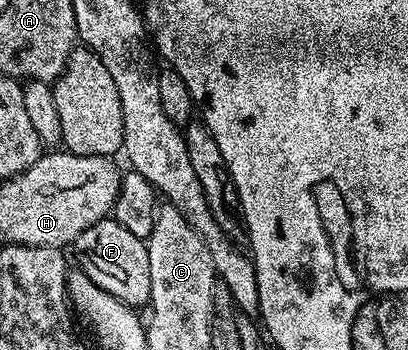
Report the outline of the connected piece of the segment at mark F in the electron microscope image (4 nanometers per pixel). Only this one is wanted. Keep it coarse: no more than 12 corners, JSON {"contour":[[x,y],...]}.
{"contour":[[112,218],[73,241],[80,271],[135,309],[151,294],[149,245]]}

